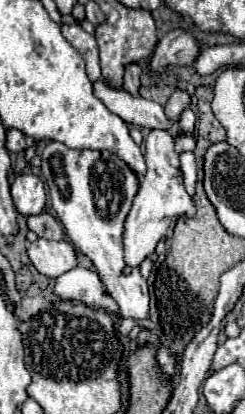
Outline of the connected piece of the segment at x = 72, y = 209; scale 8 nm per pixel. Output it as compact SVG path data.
M48 143L42 151L42 175L48 183L52 207L66 229L76 251L88 257L106 291L116 299L122 317L146 319L148 317L148 285L138 267L126 273L124 261L124 223L130 213L132 201L138 193L138 175L120 157L110 151L70 149L64 143Z

